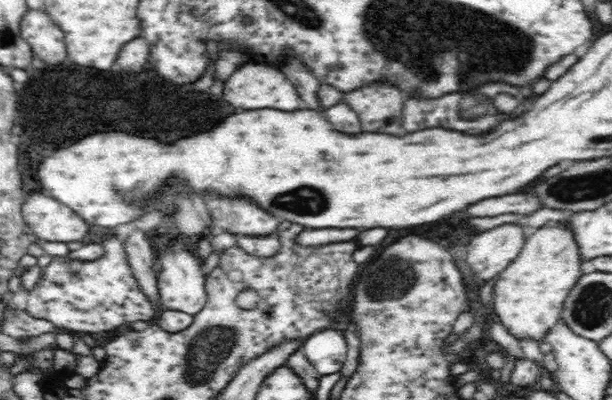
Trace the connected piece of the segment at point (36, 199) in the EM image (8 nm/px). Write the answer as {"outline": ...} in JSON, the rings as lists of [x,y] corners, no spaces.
{"outline":[[[32,192],[24,205],[23,215],[30,229],[42,241],[85,243],[96,237],[93,227],[46,193]]]}

